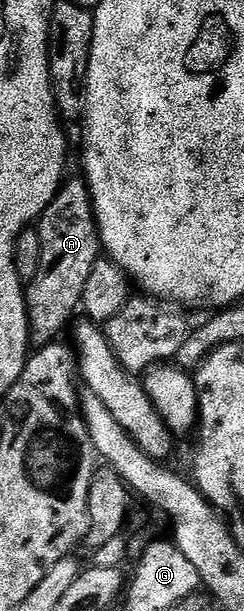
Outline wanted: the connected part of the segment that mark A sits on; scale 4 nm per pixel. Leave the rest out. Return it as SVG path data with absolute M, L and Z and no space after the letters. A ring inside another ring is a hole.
M66 179L35 227L43 241L43 258L39 258L39 274L25 288L25 305L29 343L38 349L54 343L60 337L57 335L72 325L81 308L87 277L103 252L97 218L93 215L93 199L84 179Z

